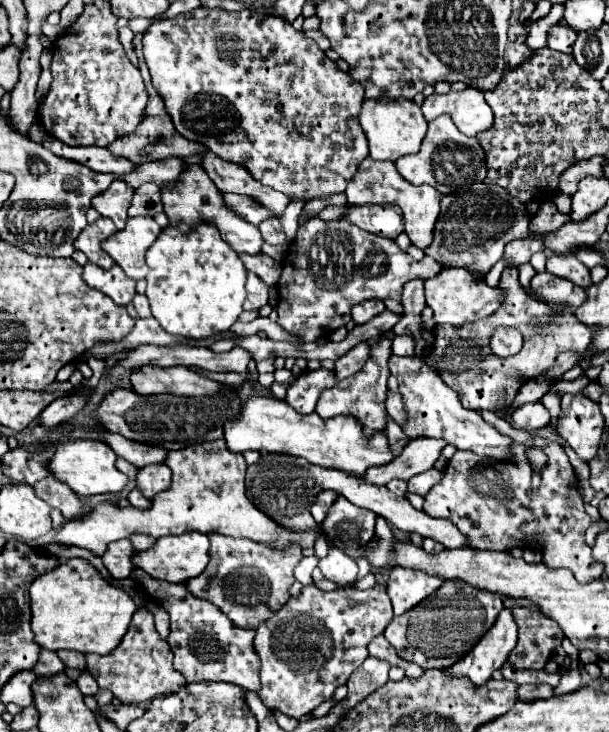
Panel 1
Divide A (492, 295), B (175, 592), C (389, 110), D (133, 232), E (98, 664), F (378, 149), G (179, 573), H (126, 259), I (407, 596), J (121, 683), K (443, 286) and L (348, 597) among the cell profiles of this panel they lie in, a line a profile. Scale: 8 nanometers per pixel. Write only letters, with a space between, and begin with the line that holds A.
A K
B
C F
D H
E J
G
I
L

